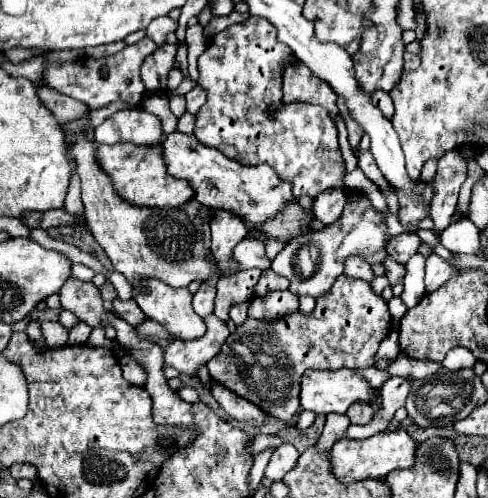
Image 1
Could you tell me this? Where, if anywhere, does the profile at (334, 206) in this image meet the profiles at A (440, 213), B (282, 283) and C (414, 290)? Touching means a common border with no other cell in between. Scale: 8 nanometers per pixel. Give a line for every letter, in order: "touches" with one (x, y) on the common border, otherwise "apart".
A: apart
B: apart
C: apart

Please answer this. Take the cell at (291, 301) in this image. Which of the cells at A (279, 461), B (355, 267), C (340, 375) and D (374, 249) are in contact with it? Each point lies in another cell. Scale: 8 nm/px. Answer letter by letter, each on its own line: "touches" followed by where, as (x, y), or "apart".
A: apart
B: apart
C: apart
D: touches (293, 293)

